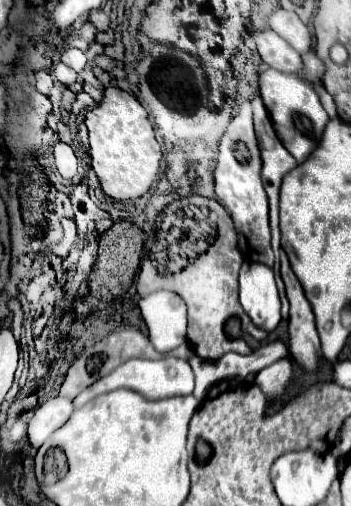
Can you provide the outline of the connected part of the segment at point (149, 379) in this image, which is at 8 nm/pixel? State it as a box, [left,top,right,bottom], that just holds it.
[91,357,195,399]

